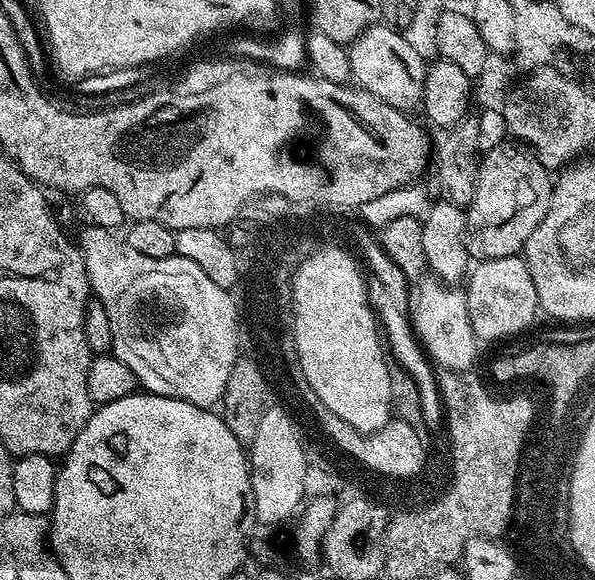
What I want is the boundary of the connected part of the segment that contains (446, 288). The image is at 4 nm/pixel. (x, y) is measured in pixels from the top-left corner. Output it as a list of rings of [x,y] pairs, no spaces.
[[[425,280],[420,283],[419,289],[415,294],[415,305],[411,310],[411,321],[413,323],[413,332],[417,336],[421,349],[440,369],[460,370],[469,372],[474,369],[473,361],[477,358],[477,346],[479,340],[471,328],[471,316],[467,312],[467,300],[465,299],[464,289],[458,288],[453,284],[446,284],[440,280]]]

